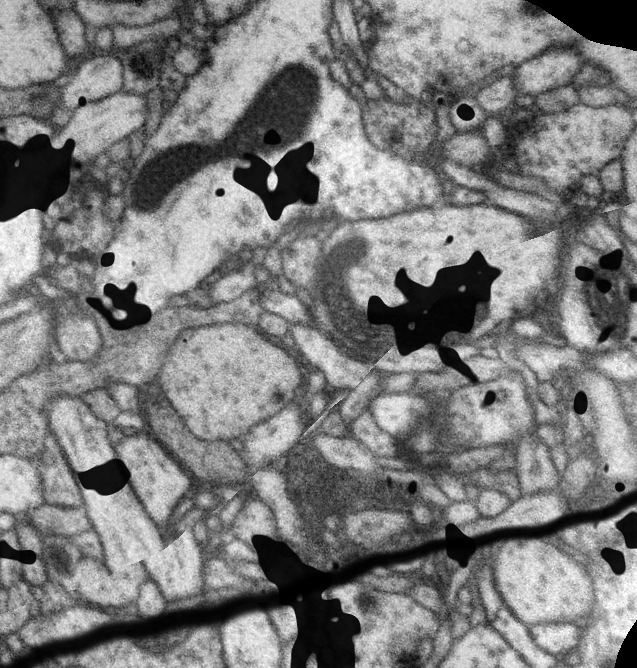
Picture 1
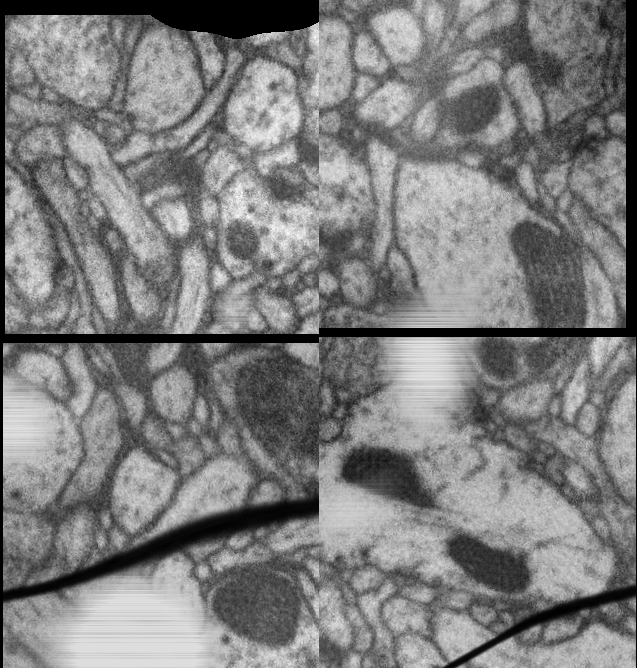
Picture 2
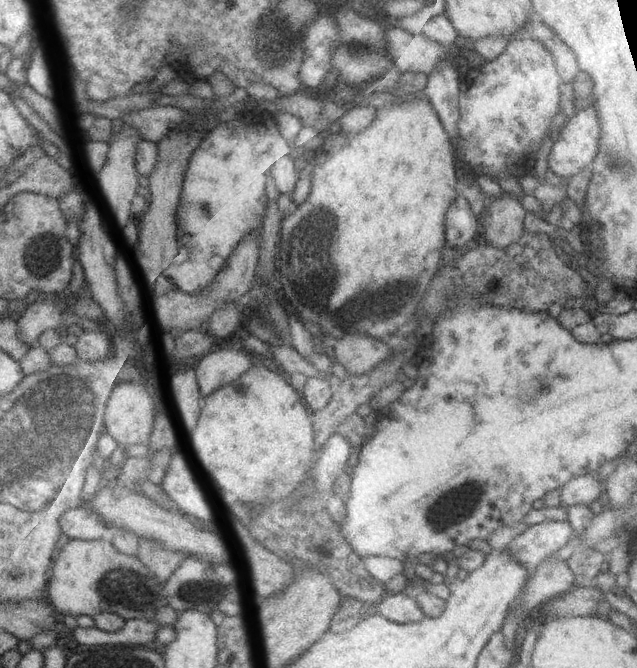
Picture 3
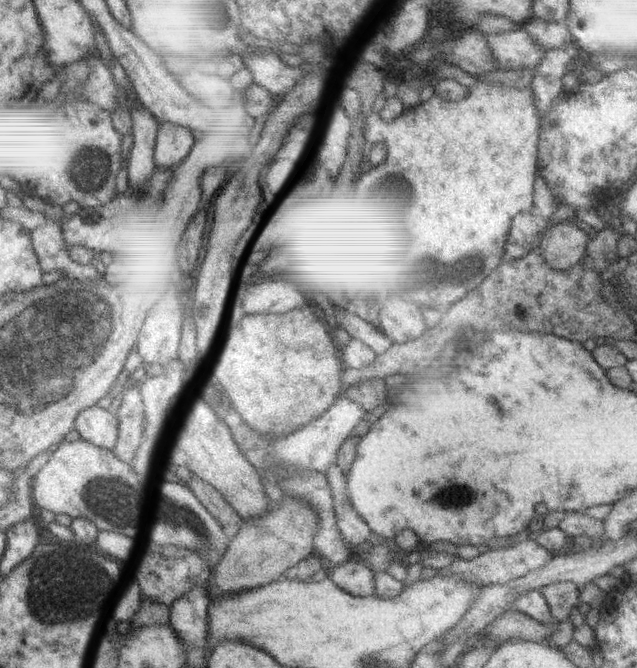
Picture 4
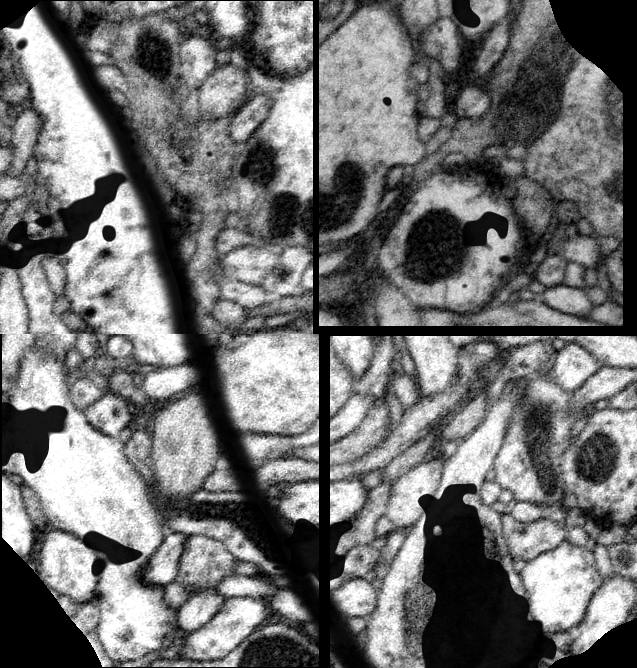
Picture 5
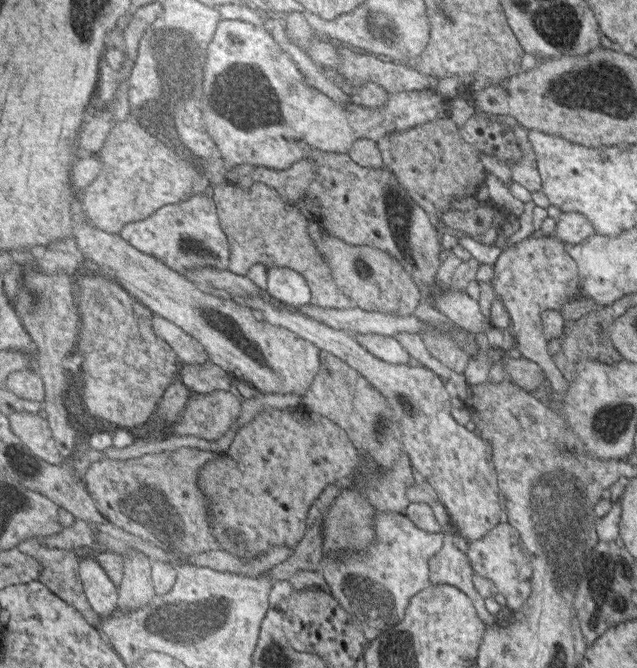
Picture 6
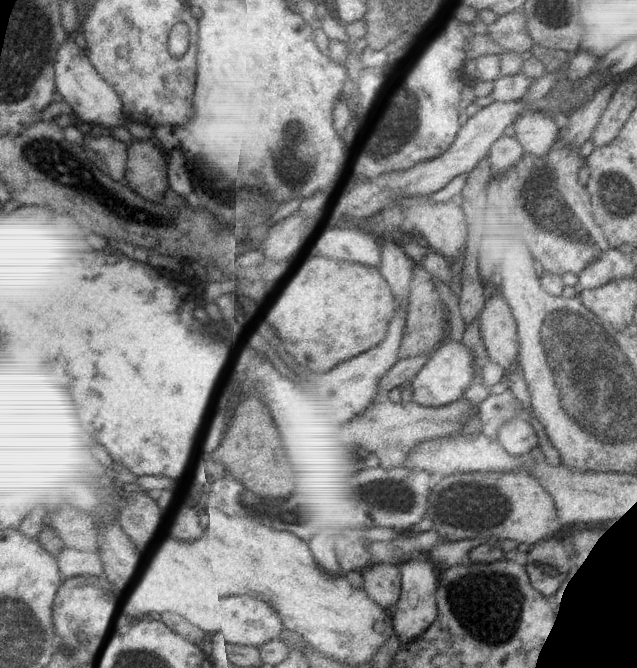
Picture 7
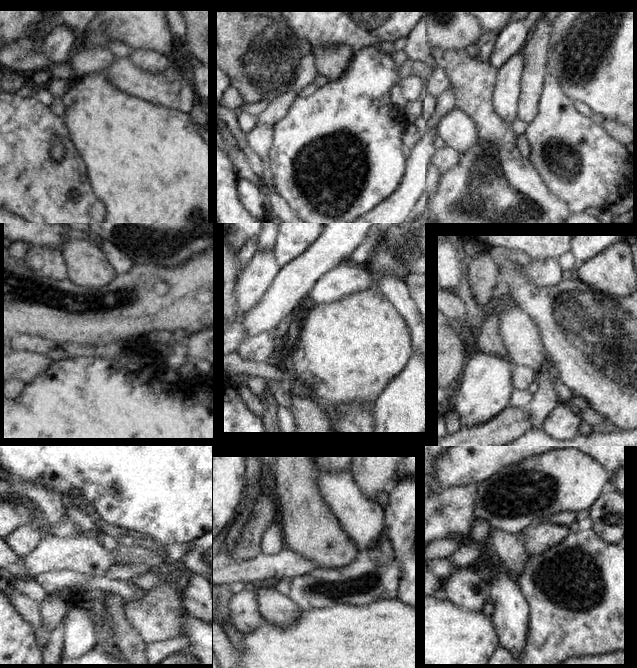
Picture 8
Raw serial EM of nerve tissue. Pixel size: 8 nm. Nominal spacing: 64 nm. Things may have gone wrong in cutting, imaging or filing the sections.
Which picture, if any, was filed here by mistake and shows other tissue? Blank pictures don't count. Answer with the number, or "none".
6

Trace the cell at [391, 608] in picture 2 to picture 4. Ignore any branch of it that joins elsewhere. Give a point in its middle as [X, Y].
[499, 566]

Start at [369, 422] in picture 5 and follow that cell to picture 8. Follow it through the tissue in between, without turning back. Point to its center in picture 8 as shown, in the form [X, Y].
[446, 353]

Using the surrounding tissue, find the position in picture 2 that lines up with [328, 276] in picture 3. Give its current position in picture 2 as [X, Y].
[532, 295]

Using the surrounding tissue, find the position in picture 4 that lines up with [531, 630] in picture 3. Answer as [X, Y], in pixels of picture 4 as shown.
[490, 641]

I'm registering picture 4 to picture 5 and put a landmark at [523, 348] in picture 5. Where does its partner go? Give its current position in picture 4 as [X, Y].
[217, 170]

